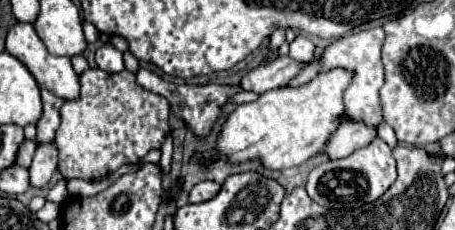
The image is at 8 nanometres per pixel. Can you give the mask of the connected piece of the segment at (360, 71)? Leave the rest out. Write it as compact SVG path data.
M379 26L357 34L347 34L325 48L325 60L323 60L323 70L347 68L355 72L351 86L345 90L345 114L349 120L365 122L369 126L377 126L383 120L381 104L379 104L379 88L383 86L383 64L381 64L383 40L385 40L385 32Z

